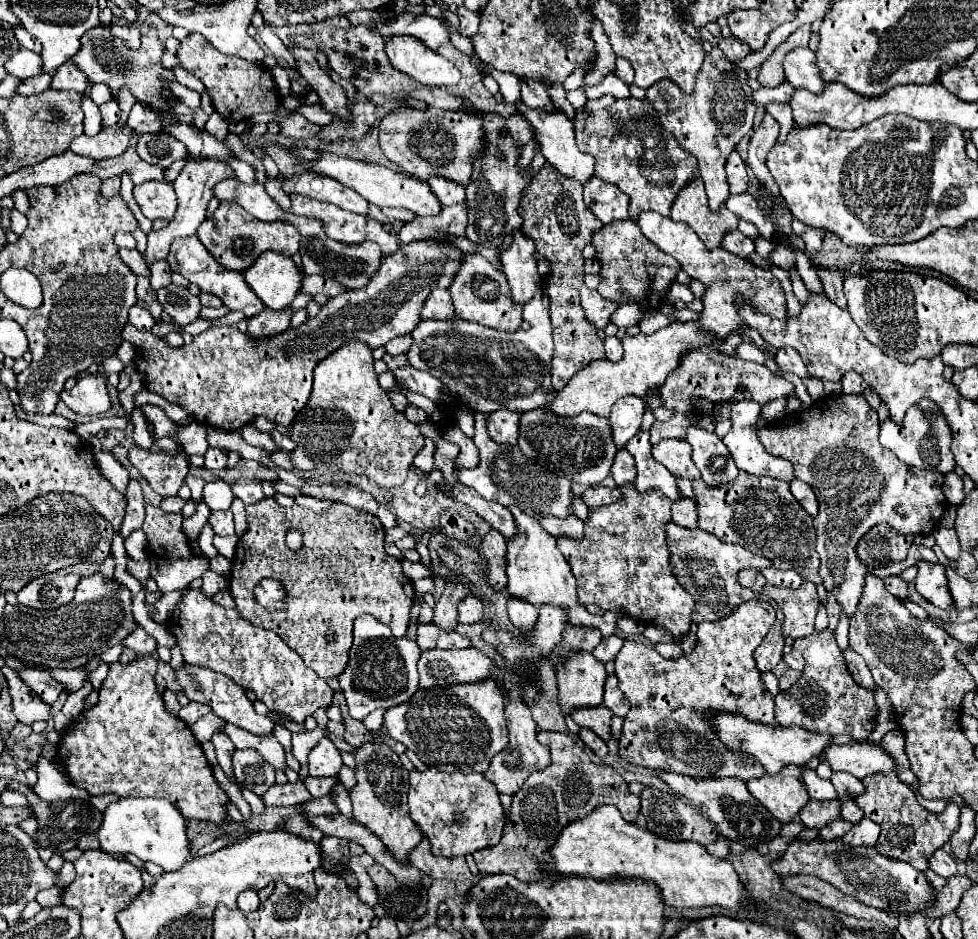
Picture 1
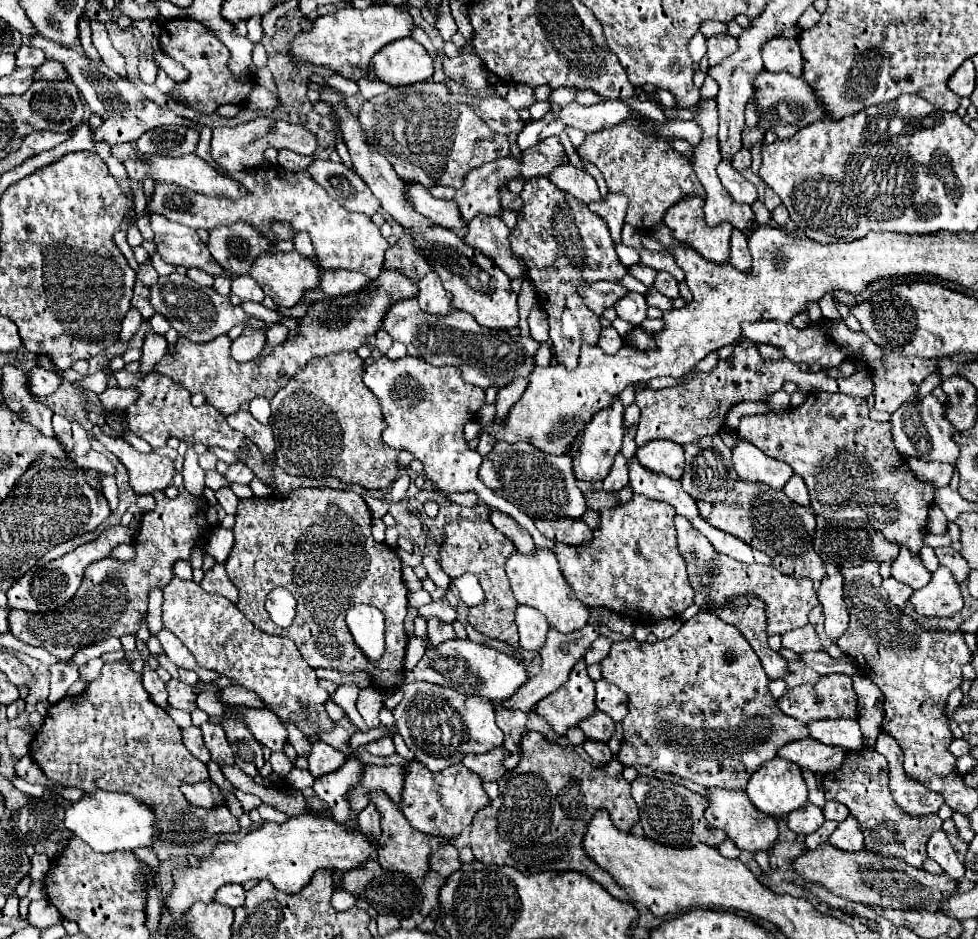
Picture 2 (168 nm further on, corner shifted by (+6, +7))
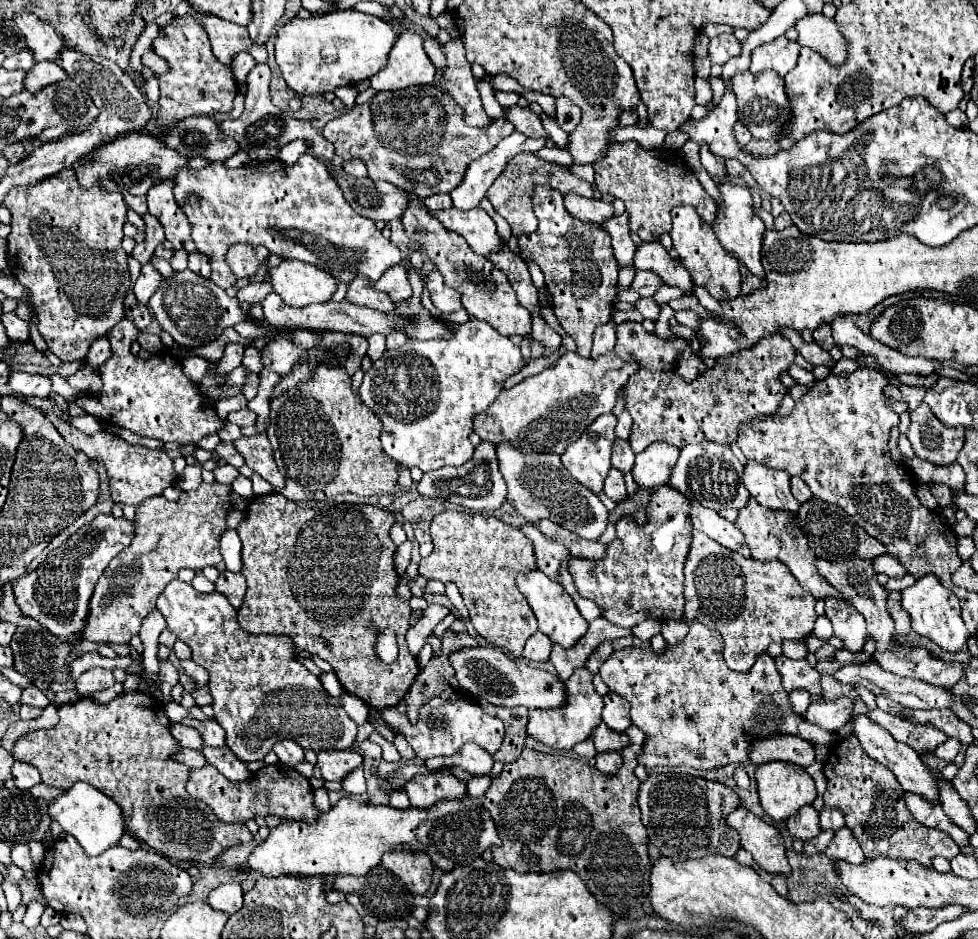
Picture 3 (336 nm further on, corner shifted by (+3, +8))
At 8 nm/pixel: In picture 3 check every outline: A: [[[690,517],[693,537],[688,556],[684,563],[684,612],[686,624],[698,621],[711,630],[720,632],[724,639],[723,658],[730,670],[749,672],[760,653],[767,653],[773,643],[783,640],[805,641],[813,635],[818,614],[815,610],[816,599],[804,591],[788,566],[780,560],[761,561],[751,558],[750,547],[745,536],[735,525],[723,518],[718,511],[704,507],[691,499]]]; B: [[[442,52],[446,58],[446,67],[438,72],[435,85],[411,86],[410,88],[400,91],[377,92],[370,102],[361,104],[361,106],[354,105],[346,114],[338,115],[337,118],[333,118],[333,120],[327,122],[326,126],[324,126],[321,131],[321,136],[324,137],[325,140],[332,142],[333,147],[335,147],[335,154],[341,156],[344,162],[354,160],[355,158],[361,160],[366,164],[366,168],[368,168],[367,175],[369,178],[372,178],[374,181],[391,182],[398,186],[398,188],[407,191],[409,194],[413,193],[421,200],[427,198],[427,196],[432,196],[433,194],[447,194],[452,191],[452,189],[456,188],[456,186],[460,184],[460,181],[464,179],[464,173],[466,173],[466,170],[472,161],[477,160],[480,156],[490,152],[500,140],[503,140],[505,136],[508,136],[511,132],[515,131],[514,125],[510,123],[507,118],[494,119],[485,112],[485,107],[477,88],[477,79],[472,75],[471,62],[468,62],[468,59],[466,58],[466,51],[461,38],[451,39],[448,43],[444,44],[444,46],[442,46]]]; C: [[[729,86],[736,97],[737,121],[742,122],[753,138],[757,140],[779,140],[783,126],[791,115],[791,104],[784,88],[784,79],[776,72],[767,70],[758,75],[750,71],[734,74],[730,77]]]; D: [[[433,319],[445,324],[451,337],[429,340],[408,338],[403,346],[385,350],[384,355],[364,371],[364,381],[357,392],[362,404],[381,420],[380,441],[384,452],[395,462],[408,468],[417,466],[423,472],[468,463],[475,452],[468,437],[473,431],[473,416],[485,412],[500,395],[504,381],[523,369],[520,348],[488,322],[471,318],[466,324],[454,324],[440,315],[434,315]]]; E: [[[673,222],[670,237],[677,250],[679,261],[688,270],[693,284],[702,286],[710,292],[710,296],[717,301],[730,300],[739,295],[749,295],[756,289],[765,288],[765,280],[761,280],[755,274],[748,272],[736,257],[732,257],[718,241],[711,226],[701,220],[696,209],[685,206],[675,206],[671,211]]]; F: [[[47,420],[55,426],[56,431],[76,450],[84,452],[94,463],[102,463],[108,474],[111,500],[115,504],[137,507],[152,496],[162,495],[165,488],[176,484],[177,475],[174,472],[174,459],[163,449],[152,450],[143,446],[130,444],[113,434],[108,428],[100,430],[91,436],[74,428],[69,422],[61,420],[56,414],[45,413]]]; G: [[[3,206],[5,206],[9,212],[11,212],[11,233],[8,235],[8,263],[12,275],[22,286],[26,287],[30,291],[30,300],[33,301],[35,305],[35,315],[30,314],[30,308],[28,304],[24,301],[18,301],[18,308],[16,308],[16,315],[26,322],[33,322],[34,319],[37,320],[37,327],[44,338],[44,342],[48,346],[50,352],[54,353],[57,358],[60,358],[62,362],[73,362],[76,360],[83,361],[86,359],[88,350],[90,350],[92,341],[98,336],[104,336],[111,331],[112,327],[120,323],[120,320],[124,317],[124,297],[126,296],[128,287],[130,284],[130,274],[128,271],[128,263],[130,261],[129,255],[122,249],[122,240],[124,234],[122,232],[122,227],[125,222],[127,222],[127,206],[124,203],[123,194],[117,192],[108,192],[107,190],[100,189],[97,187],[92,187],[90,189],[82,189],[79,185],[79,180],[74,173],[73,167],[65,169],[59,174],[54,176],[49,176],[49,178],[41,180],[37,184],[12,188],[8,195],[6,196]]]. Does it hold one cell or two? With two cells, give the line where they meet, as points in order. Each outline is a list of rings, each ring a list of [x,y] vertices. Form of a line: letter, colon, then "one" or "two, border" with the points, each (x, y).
A: two, border (693, 529), (701, 531), (733, 551), (738, 551), (742, 555), (750, 557)
B: two, border (435, 84), (459, 106), (462, 110), (463, 121), (467, 125), (485, 127), (495, 119)
C: one
D: one
E: two, border (740, 264), (741, 279), (741, 294)
F: one
G: one

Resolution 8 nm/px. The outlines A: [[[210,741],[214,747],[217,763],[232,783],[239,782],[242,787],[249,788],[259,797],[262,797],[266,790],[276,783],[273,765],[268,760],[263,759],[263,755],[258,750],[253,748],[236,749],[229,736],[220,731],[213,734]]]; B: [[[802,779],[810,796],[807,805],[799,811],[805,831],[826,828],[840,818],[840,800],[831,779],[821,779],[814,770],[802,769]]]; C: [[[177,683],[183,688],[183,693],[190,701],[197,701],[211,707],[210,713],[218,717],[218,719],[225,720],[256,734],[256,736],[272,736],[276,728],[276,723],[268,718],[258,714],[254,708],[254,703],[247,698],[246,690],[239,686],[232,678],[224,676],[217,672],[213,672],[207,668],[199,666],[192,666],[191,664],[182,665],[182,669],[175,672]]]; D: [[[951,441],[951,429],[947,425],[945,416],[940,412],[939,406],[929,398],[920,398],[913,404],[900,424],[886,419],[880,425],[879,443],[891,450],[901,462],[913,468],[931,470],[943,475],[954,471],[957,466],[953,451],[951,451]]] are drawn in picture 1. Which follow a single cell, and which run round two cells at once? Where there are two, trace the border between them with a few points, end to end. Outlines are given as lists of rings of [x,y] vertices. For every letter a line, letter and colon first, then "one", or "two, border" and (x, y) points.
A: two, border (236, 749), (231, 756), (231, 767), (238, 781)
B: two, border (809, 799), (815, 799), (819, 802), (837, 799)
C: one
D: one

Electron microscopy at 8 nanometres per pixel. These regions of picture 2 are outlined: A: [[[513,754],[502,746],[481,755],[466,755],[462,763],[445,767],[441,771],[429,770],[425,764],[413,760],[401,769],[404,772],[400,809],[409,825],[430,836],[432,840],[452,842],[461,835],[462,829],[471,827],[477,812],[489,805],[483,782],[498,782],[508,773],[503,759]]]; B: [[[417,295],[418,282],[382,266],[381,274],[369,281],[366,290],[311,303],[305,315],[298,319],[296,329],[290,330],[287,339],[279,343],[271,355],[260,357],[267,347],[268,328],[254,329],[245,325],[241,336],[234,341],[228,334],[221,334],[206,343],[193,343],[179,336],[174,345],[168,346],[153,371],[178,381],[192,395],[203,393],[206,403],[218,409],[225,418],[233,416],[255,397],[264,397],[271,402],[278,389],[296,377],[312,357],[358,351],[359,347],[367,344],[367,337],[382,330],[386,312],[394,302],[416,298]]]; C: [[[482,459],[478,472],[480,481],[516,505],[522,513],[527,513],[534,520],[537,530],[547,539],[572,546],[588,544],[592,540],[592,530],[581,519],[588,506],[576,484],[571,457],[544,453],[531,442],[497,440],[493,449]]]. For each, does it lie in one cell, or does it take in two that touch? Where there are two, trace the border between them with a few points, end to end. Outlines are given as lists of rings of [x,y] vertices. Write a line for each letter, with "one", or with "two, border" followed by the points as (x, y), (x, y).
A: two, border (461, 763), (475, 772), (484, 781)
B: two, border (233, 341), (229, 352), (234, 359), (245, 361), (257, 358), (259, 355)
C: two, border (580, 518), (560, 517), (556, 519), (537, 518), (534, 520)

